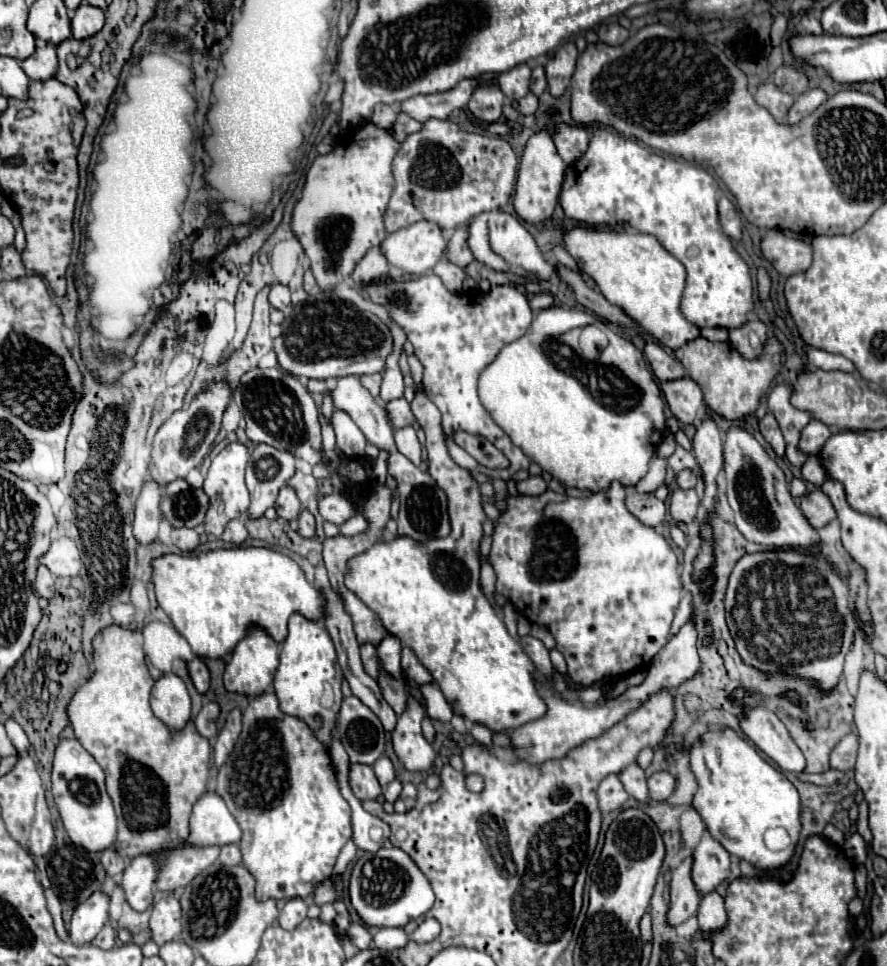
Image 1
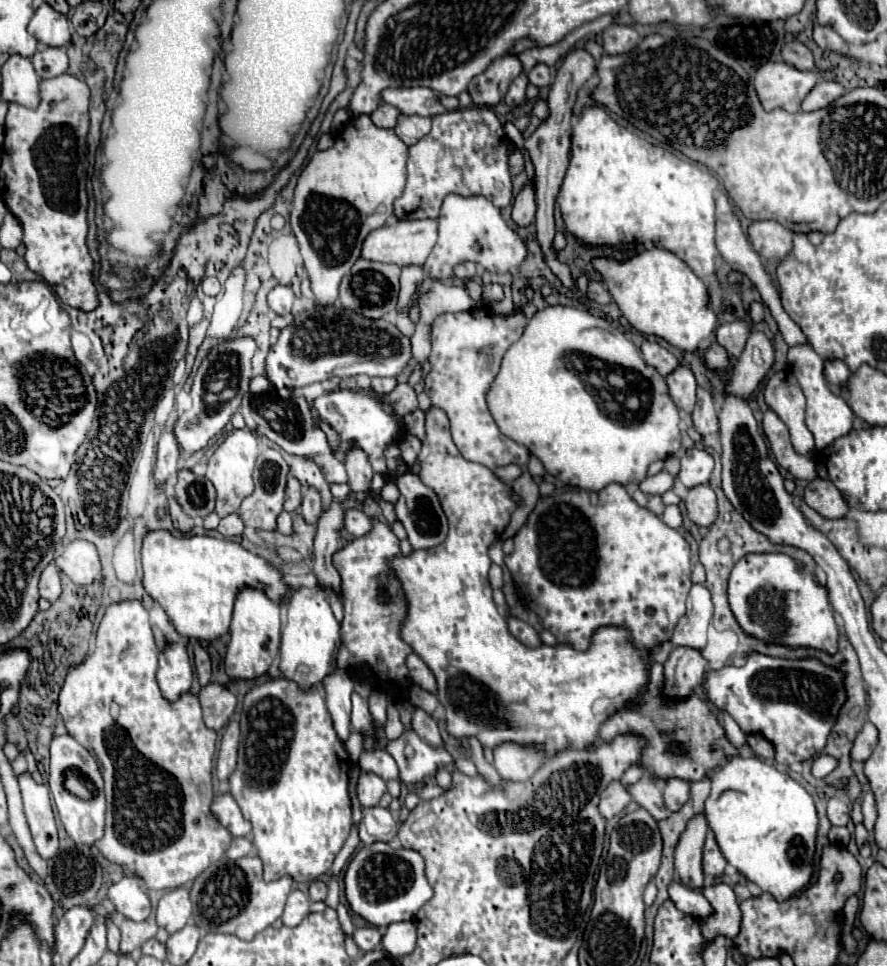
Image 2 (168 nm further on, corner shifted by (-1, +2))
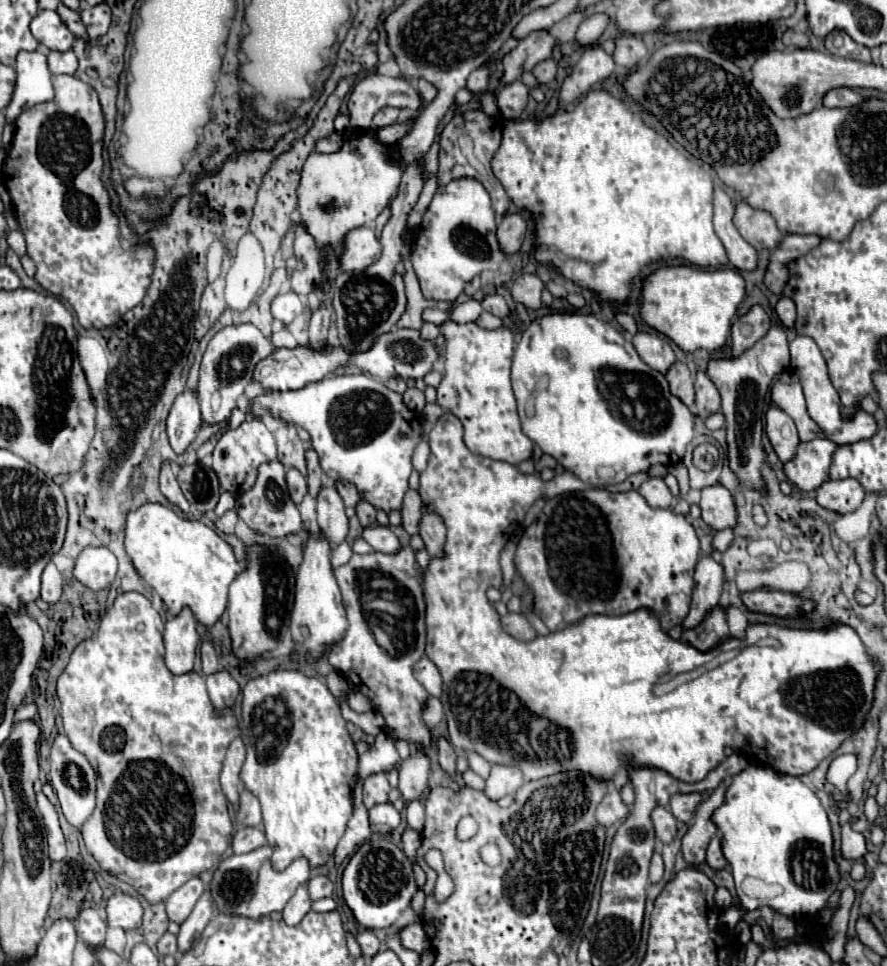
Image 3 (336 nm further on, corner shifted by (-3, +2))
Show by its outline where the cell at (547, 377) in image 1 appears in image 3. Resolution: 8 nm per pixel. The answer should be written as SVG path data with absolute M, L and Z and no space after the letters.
M551 313L535 319L515 347L511 381L521 427L543 453L553 455L567 471L591 487L621 483L651 465L675 465L693 439L693 415L669 391L665 375L653 371L613 325L579 313Z

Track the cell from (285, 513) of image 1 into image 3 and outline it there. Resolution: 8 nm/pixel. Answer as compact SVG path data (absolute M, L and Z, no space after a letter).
M287 469L285 479L287 479L287 487L289 487L291 499L299 505L303 501L303 497L307 495L307 479L297 469Z

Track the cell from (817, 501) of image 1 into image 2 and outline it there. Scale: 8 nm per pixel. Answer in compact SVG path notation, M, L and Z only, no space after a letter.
M819 477L805 487L805 503L825 519L839 519L849 511L839 489L831 481Z

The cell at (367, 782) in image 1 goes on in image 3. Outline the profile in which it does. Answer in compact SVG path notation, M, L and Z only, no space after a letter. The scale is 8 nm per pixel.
M375 773L375 775L367 777L365 783L363 783L363 803L365 803L365 807L371 809L373 805L387 803L389 791L391 791L391 785L387 781L387 773Z

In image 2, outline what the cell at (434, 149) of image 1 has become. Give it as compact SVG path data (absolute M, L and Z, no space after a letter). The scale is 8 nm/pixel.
M471 107L471 109L457 109L447 111L433 117L431 131L417 141L417 145L409 147L407 159L407 185L399 199L395 199L395 213L399 219L437 219L441 211L441 203L449 193L461 197L483 195L493 201L495 207L507 207L513 199L513 183L511 183L511 169L509 169L509 139L499 123L497 115L487 107Z

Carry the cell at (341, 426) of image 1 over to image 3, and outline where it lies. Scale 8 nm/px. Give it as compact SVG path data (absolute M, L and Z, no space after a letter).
M363 499L359 505L357 505L357 517L361 521L363 527L377 527L377 513L373 509L373 505L367 505L367 501Z

